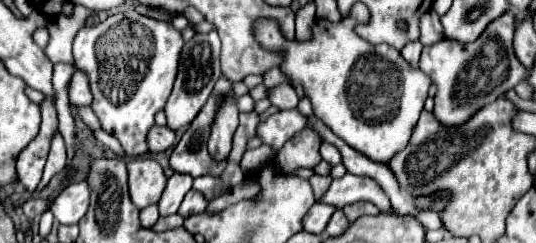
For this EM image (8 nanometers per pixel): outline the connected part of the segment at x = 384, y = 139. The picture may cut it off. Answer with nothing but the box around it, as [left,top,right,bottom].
[254,19,432,163]

